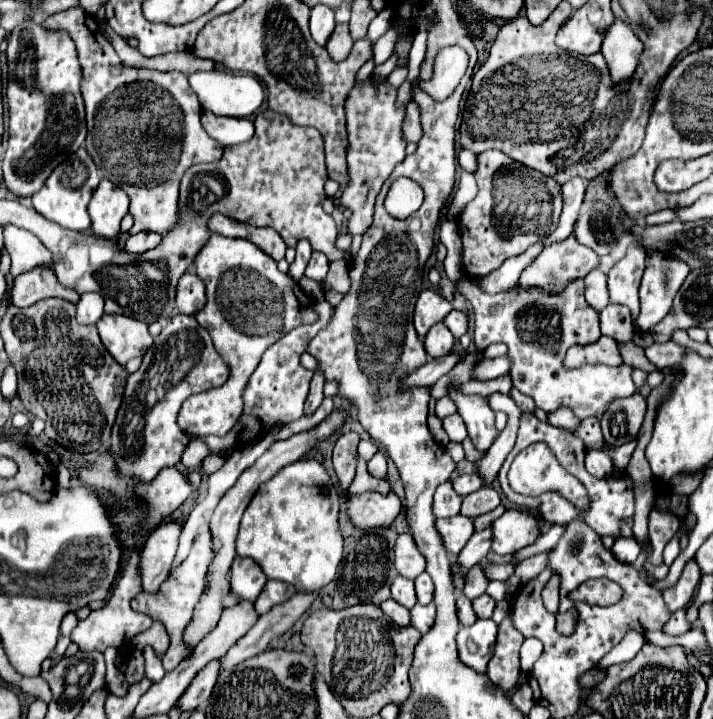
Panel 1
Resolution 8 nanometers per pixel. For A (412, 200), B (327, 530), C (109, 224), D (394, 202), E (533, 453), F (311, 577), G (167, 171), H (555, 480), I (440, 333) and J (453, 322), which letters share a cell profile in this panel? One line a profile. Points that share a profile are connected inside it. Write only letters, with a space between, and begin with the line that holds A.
A D
B F
C
E H
G
I
J

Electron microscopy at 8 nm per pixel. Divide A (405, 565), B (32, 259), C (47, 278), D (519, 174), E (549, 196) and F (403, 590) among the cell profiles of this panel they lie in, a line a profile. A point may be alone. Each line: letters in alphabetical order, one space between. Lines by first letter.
A
B
C
D E
F

